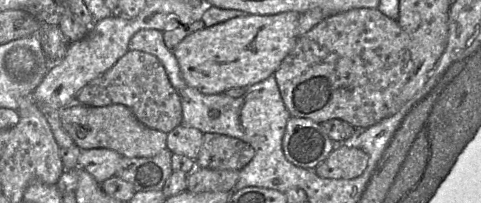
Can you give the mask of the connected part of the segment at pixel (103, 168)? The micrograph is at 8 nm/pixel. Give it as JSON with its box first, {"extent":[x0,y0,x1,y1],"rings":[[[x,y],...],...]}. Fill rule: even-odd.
{"extent":[78,148,123,184],"rings":[[[107,148],[82,150],[78,166],[86,170],[100,184],[116,175],[123,157]]]}

